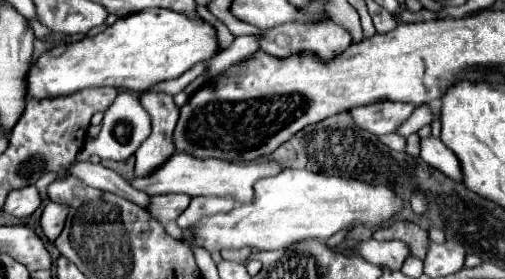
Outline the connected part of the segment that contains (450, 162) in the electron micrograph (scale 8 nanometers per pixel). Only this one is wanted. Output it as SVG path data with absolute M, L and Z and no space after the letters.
M435 136L421 138L419 146L421 146L421 152L419 152L421 160L425 160L429 166L441 170L445 176L449 176L453 180L461 180L461 166L457 162L457 156L445 144L441 144L439 138L435 138Z

